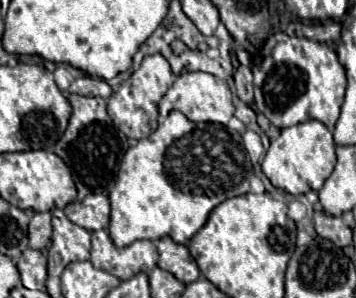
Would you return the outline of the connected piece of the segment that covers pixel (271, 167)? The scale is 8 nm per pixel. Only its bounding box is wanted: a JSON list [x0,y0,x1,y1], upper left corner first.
[262,120,336,194]

